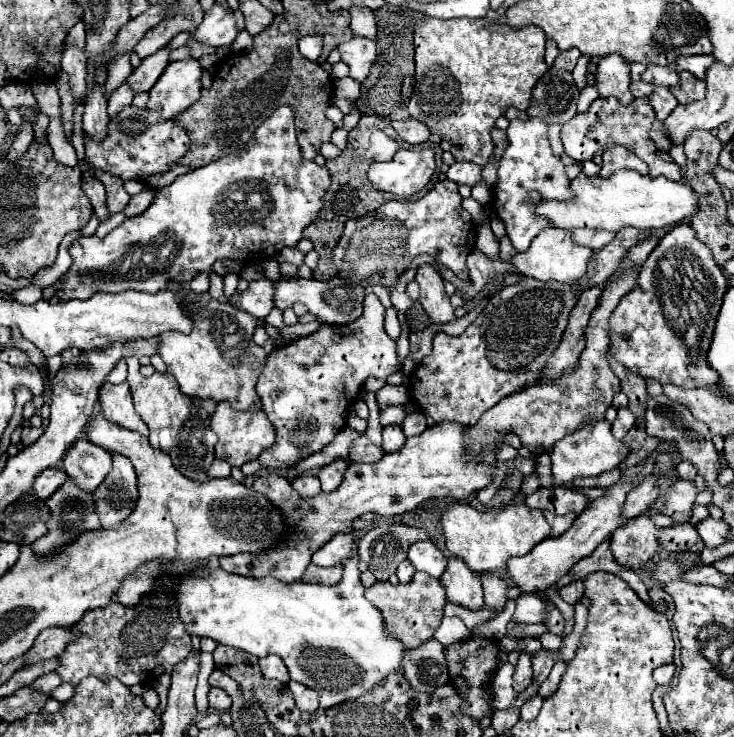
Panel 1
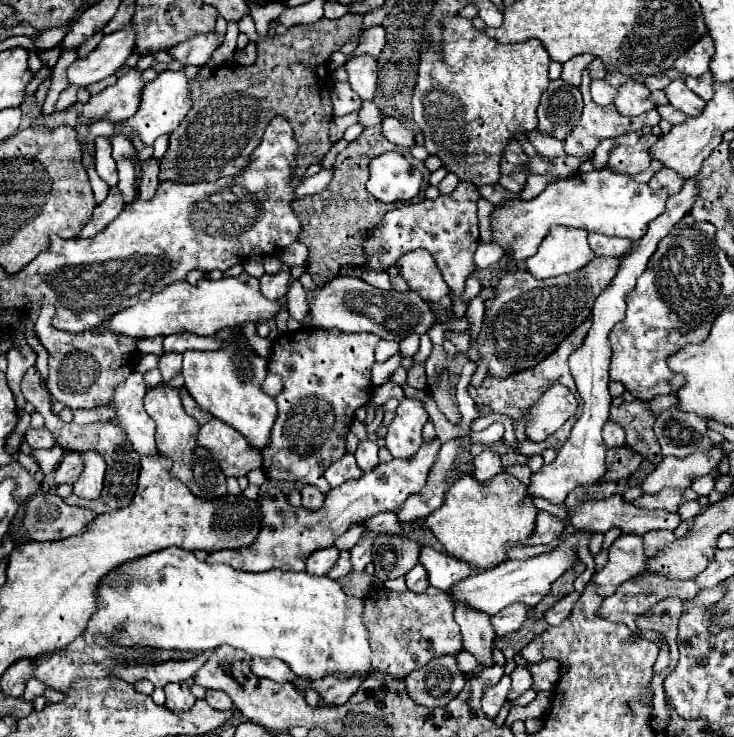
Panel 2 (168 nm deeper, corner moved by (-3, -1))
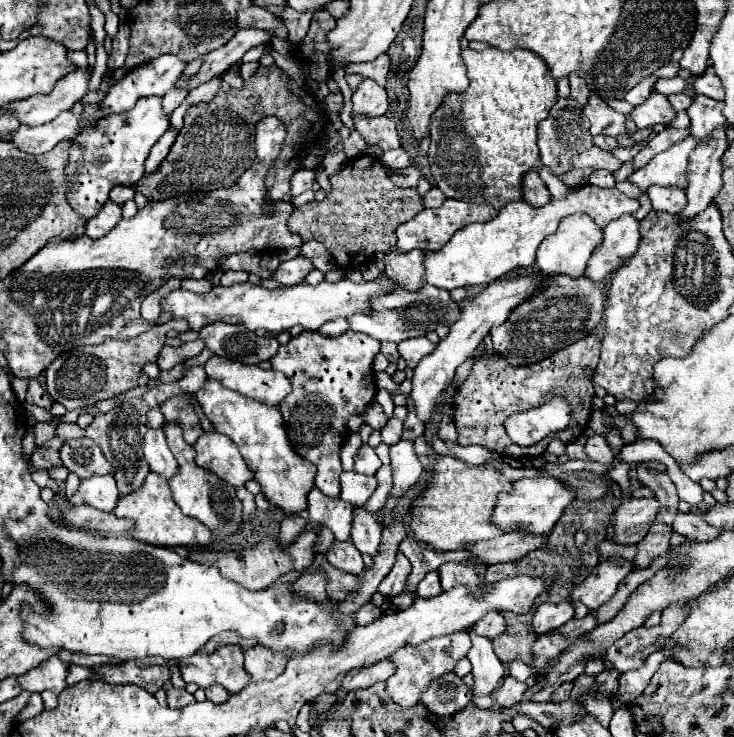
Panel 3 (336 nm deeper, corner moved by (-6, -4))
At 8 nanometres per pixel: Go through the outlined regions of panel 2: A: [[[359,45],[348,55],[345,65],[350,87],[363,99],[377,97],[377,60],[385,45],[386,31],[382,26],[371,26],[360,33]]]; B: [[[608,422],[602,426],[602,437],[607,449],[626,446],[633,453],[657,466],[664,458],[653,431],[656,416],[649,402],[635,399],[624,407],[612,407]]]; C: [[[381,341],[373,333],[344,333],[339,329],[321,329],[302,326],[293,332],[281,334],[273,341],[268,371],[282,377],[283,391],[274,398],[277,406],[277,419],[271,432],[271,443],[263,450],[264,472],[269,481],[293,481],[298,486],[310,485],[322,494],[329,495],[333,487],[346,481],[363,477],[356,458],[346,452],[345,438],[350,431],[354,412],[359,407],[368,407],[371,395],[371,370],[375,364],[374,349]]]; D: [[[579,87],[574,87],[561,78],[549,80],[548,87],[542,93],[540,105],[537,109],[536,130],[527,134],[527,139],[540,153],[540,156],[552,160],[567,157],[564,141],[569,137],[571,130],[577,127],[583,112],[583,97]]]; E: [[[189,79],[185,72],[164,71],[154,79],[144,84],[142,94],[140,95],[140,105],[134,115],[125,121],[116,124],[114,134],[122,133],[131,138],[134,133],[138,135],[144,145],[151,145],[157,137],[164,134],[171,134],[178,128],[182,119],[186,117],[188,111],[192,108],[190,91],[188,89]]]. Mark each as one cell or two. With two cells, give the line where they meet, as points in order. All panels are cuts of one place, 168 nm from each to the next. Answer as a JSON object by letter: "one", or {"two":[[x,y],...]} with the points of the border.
{"A":{"two":[[348,60],[358,55],[369,55],[376,60]]},"B":{"two":[[609,420],[618,423],[623,428],[625,445]]},"C":{"two":[[346,453],[324,472],[325,480],[332,487]]},"D":{"two":[[536,131],[550,136],[563,141]]},"E":"one"}

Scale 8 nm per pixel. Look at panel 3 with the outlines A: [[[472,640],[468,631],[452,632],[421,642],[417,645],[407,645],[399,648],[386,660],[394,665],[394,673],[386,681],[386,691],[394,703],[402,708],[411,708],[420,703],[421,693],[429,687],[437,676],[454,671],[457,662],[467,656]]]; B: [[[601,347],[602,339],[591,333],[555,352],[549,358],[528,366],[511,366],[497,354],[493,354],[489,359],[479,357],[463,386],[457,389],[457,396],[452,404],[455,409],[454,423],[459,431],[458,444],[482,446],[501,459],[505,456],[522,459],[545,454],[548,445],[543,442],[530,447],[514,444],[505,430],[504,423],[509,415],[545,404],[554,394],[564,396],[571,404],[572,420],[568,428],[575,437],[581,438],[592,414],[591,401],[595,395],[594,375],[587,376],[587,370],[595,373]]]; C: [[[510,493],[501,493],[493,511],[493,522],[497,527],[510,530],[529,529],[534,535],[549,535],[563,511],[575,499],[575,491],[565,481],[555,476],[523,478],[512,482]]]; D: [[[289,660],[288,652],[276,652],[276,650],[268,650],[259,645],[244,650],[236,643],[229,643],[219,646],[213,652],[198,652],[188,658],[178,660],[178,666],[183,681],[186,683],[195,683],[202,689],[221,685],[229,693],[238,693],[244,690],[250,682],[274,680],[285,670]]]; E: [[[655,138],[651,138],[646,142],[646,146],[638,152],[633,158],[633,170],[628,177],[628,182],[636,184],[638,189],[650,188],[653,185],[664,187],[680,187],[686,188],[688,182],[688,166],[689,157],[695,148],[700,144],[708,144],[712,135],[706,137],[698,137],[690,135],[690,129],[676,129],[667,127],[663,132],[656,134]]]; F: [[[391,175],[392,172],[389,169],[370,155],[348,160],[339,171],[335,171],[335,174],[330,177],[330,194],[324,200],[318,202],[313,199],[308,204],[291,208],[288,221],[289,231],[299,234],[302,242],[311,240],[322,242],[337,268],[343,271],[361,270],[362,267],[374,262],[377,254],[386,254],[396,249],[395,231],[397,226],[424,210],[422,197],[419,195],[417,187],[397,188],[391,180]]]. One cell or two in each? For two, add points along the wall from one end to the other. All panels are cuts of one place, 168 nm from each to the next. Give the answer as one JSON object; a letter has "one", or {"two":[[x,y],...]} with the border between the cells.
{"A":"one","B":"one","C":"one","D":{"two":[[244,650],[243,667],[250,675],[251,681]]},"E":{"two":[[690,135],[660,151],[647,163],[644,163],[634,171]]},"F":"one"}

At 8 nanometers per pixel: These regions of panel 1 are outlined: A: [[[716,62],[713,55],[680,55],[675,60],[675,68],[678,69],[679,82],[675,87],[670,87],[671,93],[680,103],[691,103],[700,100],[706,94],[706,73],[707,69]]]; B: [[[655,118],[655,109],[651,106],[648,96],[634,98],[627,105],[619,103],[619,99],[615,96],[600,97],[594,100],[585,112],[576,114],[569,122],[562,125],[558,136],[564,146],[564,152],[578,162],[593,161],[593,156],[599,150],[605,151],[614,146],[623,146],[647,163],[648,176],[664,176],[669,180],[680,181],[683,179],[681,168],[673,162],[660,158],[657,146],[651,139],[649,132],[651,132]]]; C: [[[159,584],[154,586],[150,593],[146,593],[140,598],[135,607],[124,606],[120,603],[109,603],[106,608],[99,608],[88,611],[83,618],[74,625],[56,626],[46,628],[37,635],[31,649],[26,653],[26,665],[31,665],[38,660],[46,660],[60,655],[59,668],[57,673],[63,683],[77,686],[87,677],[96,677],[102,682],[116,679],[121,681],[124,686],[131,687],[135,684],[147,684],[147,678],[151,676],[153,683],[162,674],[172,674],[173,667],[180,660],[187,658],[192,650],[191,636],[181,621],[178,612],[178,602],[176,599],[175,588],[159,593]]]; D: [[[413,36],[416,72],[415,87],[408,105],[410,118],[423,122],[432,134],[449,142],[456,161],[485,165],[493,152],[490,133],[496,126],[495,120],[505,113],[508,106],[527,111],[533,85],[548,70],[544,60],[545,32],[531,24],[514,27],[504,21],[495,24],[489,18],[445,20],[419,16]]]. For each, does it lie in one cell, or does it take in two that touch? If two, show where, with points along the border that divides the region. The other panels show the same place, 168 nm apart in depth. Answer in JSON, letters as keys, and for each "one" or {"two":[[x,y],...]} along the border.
{"A":{"two":[[678,71],[685,69],[704,81]]},"B":"one","C":{"two":[[73,628],[74,639],[64,648],[60,655]]},"D":"one"}

